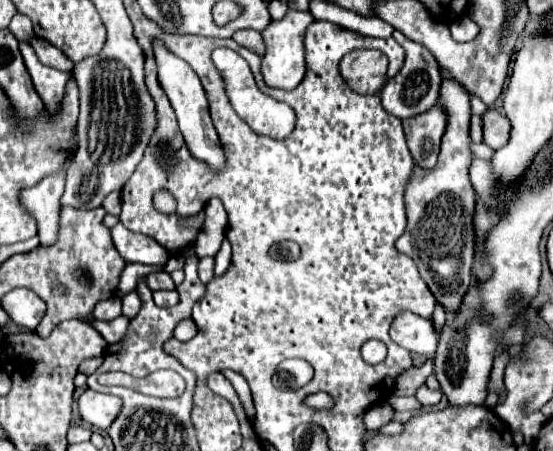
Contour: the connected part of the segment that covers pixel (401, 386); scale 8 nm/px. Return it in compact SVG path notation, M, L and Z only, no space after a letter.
M426 359L422 365L410 367L410 371L402 371L402 375L398 375L398 379L396 379L394 393L396 395L414 395L416 389L426 381L426 377L434 373L432 369L434 369L434 361Z

